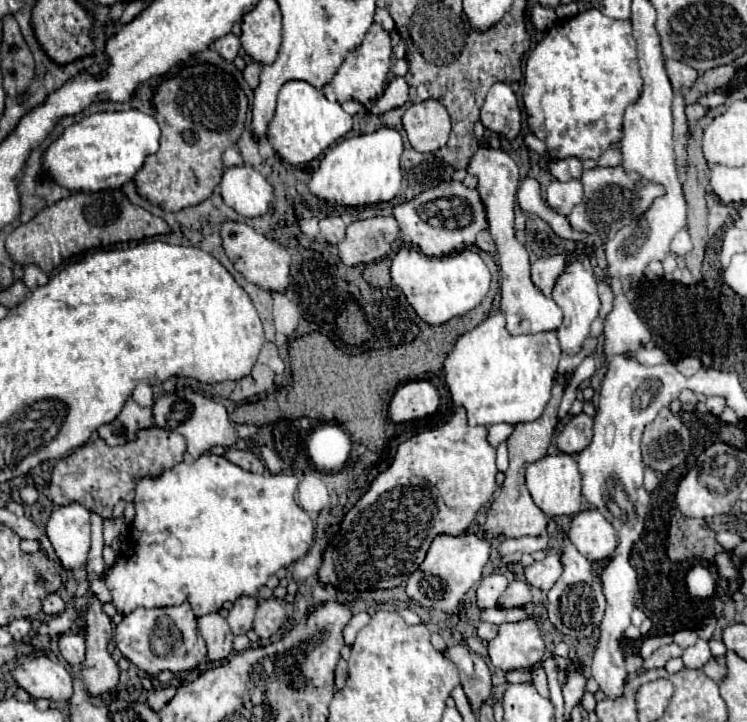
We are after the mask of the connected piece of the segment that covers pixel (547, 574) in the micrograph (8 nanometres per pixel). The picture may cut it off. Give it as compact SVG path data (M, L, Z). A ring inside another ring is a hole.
M548 552L548 556L540 562L534 562L532 566L524 568L526 582L534 588L540 590L550 590L554 582L562 574L562 564L560 564L560 554L558 552Z

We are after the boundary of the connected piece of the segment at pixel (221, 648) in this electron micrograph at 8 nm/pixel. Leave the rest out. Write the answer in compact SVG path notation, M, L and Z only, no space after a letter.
M210 612L202 618L198 618L198 628L206 640L208 658L212 662L224 660L232 652L234 634L230 632L230 626L220 612Z

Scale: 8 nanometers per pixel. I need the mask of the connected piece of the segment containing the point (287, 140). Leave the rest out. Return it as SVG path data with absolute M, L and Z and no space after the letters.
M286 82L278 94L278 106L274 120L268 128L268 140L280 158L288 164L306 164L320 156L328 146L352 130L352 116L342 110L338 102L328 102L322 90L316 90L308 82Z

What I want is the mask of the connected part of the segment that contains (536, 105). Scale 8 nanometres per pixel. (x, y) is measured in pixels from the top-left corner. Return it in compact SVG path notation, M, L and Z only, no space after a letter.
M588 10L572 20L554 24L548 34L532 50L526 76L522 104L526 110L526 122L536 138L546 144L552 160L578 158L578 160L600 160L612 144L620 148L624 110L634 104L642 94L642 78L636 58L636 40L628 20L612 20L600 10Z

